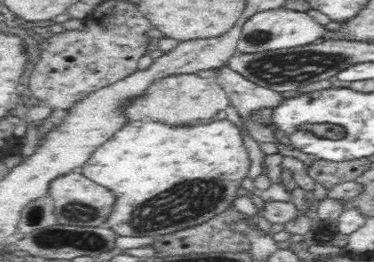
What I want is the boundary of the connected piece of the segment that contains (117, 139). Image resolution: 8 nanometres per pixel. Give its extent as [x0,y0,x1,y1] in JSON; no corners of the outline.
[82,118,250,237]

